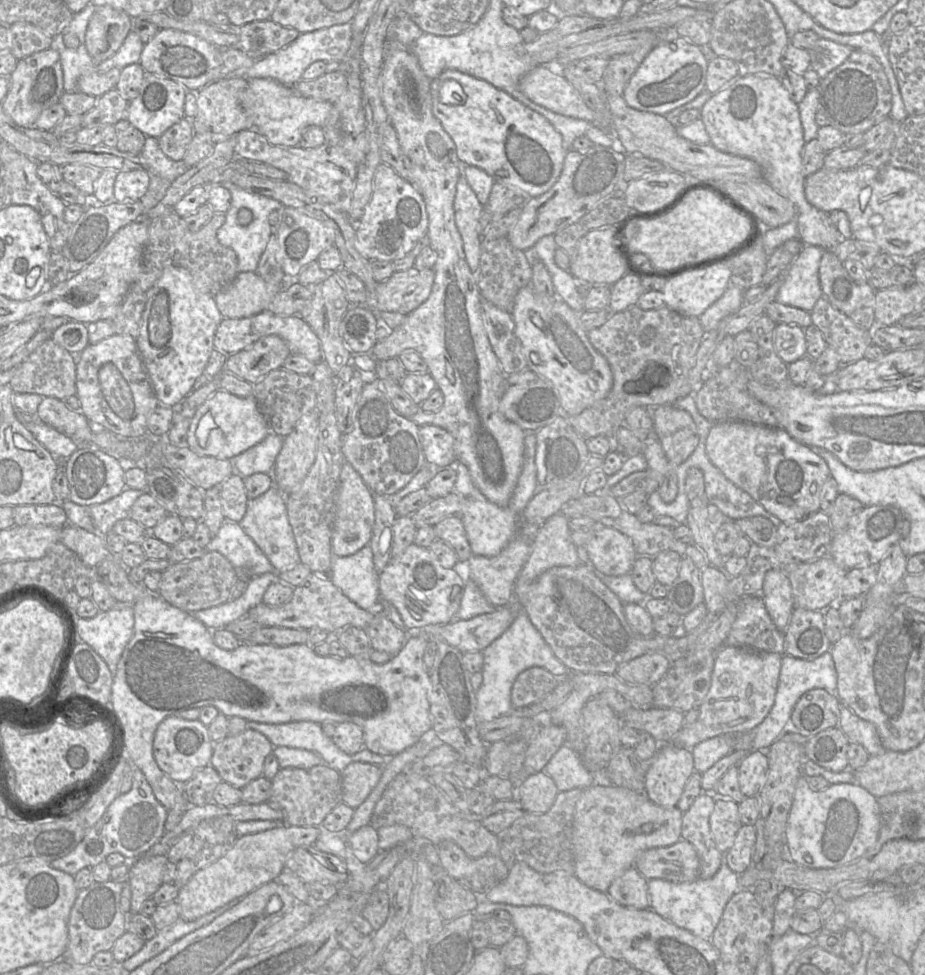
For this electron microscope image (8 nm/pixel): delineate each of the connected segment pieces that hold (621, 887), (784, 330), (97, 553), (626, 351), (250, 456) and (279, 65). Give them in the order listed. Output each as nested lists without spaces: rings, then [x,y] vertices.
[[[634,867],[626,869],[609,886],[607,895],[618,904],[636,909],[650,909],[648,880]]]
[[[777,324],[774,330],[774,346],[777,355],[786,364],[801,359],[807,354],[804,329],[792,324]]]
[[[74,525],[62,528],[60,542],[75,552],[86,565],[94,568],[111,554],[102,535]]]
[[[637,305],[619,313],[614,313],[602,326],[587,332],[592,346],[608,361],[612,374],[613,386],[607,397],[580,414],[568,417],[574,431],[584,440],[604,435],[613,444],[617,430],[624,426],[628,412],[635,407],[657,407],[674,404],[691,392],[686,379],[695,363],[696,353],[701,344],[704,331],[699,317],[687,317],[663,306],[658,309],[642,310]]]
[[[270,432],[261,442],[232,457],[233,474],[245,478],[255,473],[271,473],[283,445],[283,437]]]
[[[350,23],[334,25],[317,31],[301,33],[299,37],[273,54],[256,60],[255,64],[247,71],[244,78],[270,78],[287,86],[293,86],[302,79],[304,71],[317,61],[326,63],[340,63],[345,59],[352,42],[352,28]]]

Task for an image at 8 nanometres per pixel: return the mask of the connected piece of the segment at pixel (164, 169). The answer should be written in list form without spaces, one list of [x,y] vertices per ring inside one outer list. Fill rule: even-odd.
[[[147,137],[139,155],[150,177],[148,190],[139,200],[147,211],[162,200],[173,180],[187,169],[182,161],[168,158],[160,149],[157,139]]]

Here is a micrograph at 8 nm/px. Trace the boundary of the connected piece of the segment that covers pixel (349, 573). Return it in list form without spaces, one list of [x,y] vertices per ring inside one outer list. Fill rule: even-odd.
[[[369,545],[349,556],[334,556],[327,576],[358,607],[382,612],[393,624],[405,629],[397,609],[380,598],[379,573],[375,570]]]

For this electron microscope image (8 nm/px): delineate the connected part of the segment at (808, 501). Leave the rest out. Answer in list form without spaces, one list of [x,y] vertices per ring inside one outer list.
[[[739,421],[719,422],[711,427],[705,447],[710,462],[727,479],[782,522],[796,522],[820,511],[823,486],[831,477],[829,467],[811,447],[794,439],[785,429]]]

